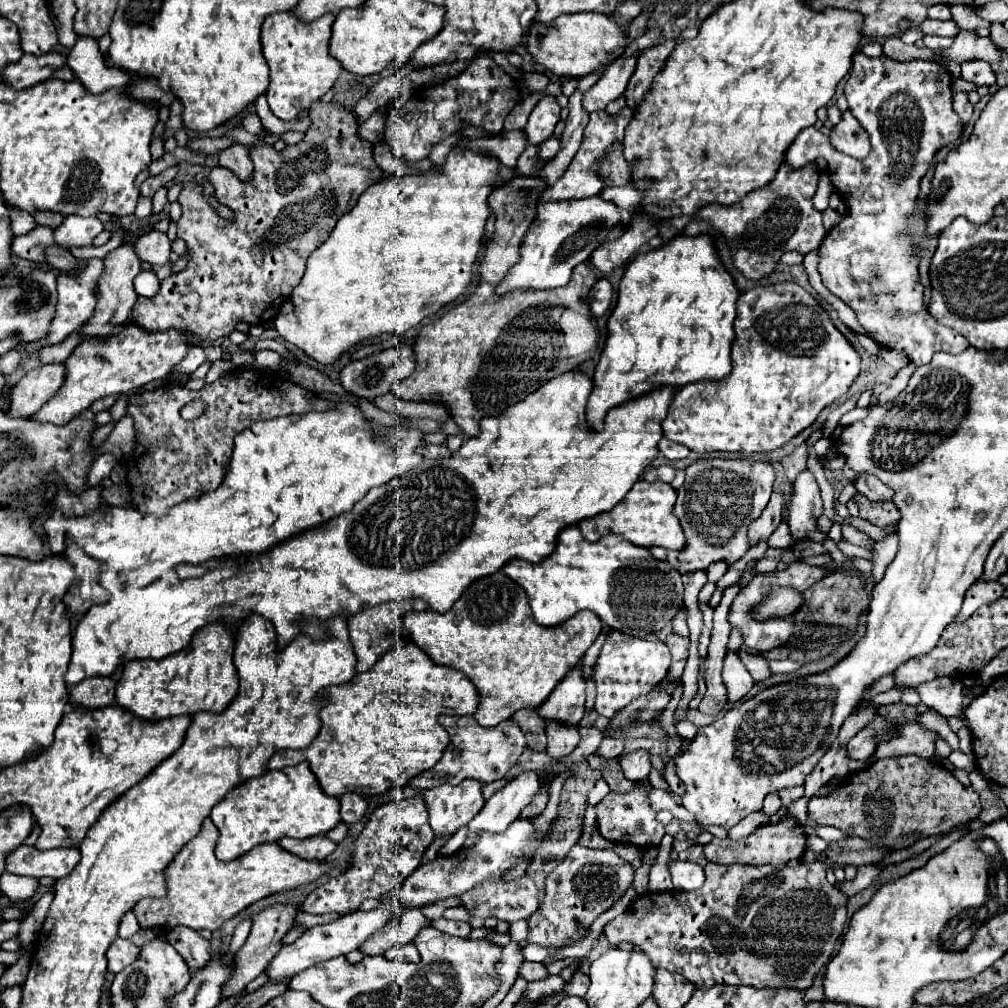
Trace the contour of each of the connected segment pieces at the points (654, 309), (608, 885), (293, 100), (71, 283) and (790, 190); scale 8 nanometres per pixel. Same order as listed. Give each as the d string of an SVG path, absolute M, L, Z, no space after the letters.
M676 235L668 243L634 257L620 281L618 303L608 319L608 339L594 373L594 391L588 399L588 423L602 429L608 409L636 399L660 385L684 387L700 379L724 379L730 365L730 347L734 341L734 317L738 287L734 277L722 265L716 241L710 235Z
M572 847L566 859L548 875L546 897L540 909L530 915L530 943L538 945L564 945L568 939L580 939L588 933L590 923L614 903L614 893L620 895L630 887L634 869L630 863L622 861L614 851L594 851L586 847Z
M294 11L272 13L262 25L262 51L270 67L270 87L266 91L272 113L282 121L292 121L306 111L336 83L342 65L330 57L330 33L334 15L326 13L310 23L304 23Z
M88 259L86 265L74 273L60 273L58 277L58 303L56 303L56 317L52 321L50 327L50 335L46 337L46 341L36 341L36 343L28 343L24 345L24 349L40 349L44 345L54 345L66 339L66 335L70 335L72 331L80 329L82 325L86 325L86 321L94 315L94 309L98 305L98 279L104 273L104 261L102 259Z
M780 167L774 179L750 193L746 193L734 205L706 205L694 217L708 219L730 241L734 265L748 279L762 279L772 273L776 263L786 251L798 251L802 255L818 249L826 229L822 225L822 213L812 207L812 197L818 185L818 173L806 173L808 169Z

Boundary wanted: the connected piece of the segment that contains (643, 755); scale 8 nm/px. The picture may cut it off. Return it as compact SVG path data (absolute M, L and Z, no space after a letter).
M638 749L632 753L620 755L620 765L622 765L622 773L626 775L626 779L642 781L650 775L650 769L652 769L650 753L646 749Z

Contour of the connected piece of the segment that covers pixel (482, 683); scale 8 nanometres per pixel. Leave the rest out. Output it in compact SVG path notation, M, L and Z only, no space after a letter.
M498 571L468 585L446 613L432 609L406 613L404 627L434 663L458 669L474 683L480 695L474 719L482 727L494 727L522 707L540 707L556 683L582 661L586 649L600 635L602 621L586 611L570 617L566 625L542 629L532 619L524 589Z

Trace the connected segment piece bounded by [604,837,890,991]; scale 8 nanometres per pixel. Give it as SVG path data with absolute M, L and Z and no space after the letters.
M854 837L854 839L830 845L820 855L820 861L814 861L810 865L798 863L796 867L784 865L780 869L780 867L774 867L774 865L718 865L718 863L706 863L706 867L704 867L706 881L704 881L704 885L700 889L694 889L694 891L676 891L674 889L674 891L666 891L666 893L652 893L652 895L648 893L644 897L638 897L636 903L628 911L624 911L622 915L614 917L604 927L604 937L608 939L608 943L612 947L618 947L622 941L630 941L632 945L638 945L644 953L648 953L648 957L650 957L654 967L662 967L662 969L668 969L672 973L680 973L690 983L694 983L698 989L706 989L706 987L712 987L716 983L726 983L726 985L754 985L758 989L762 989L762 987L794 987L794 989L802 989L804 991L804 989L808 989L812 985L812 979L820 971L820 967L830 961L830 957L834 953L834 945L840 939L844 923L846 923L846 901L848 901L848 897L842 895L838 885L830 885L828 883L826 869L832 867L834 863L842 865L842 867L848 865L848 863L852 863L852 865L880 863L888 853L890 853L890 849L878 849L878 845L870 845L870 841L862 841L860 837Z

